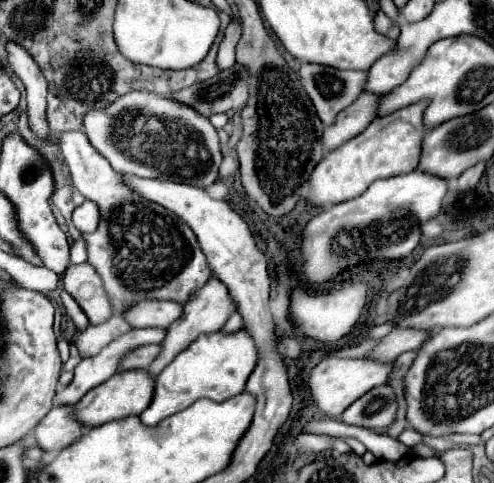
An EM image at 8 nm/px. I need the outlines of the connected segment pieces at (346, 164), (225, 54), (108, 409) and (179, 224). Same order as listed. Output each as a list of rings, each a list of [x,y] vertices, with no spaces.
[[[425,100],[409,108],[399,108],[389,116],[381,116],[381,120],[375,118],[359,136],[335,148],[313,170],[311,192],[307,200],[315,206],[339,204],[361,196],[375,180],[415,170],[421,156],[421,140],[427,132],[423,124],[423,112],[425,112]]]
[[[233,18],[225,30],[223,40],[219,42],[219,54],[217,54],[217,64],[225,70],[231,68],[235,64],[235,46],[239,42],[241,36],[241,22],[237,18]]]
[[[147,370],[117,372],[107,382],[103,382],[97,388],[89,390],[83,396],[83,400],[79,400],[75,404],[75,418],[83,426],[93,428],[93,426],[101,426],[101,424],[111,422],[111,420],[119,420],[119,418],[127,418],[127,416],[133,416],[133,414],[141,414],[149,406],[149,400],[153,398],[153,380],[155,380],[155,376],[151,376]]]
[[[65,132],[61,136],[61,152],[71,170],[73,186],[87,200],[95,202],[101,212],[97,230],[83,234],[83,240],[87,262],[101,276],[113,312],[121,314],[125,312],[125,304],[137,304],[137,300],[143,298],[185,304],[191,292],[203,286],[211,276],[193,230],[173,212],[125,188],[125,176],[111,168],[91,146],[85,132]]]

